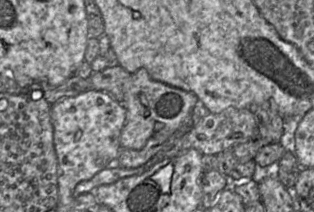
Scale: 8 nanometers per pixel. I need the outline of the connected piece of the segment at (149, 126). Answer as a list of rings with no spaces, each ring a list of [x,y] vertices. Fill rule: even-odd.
[[[145,68],[132,74],[121,104],[126,109],[126,122],[120,136],[120,145],[134,150],[142,149],[154,135],[171,136],[194,111],[202,108],[195,94],[152,79]]]

